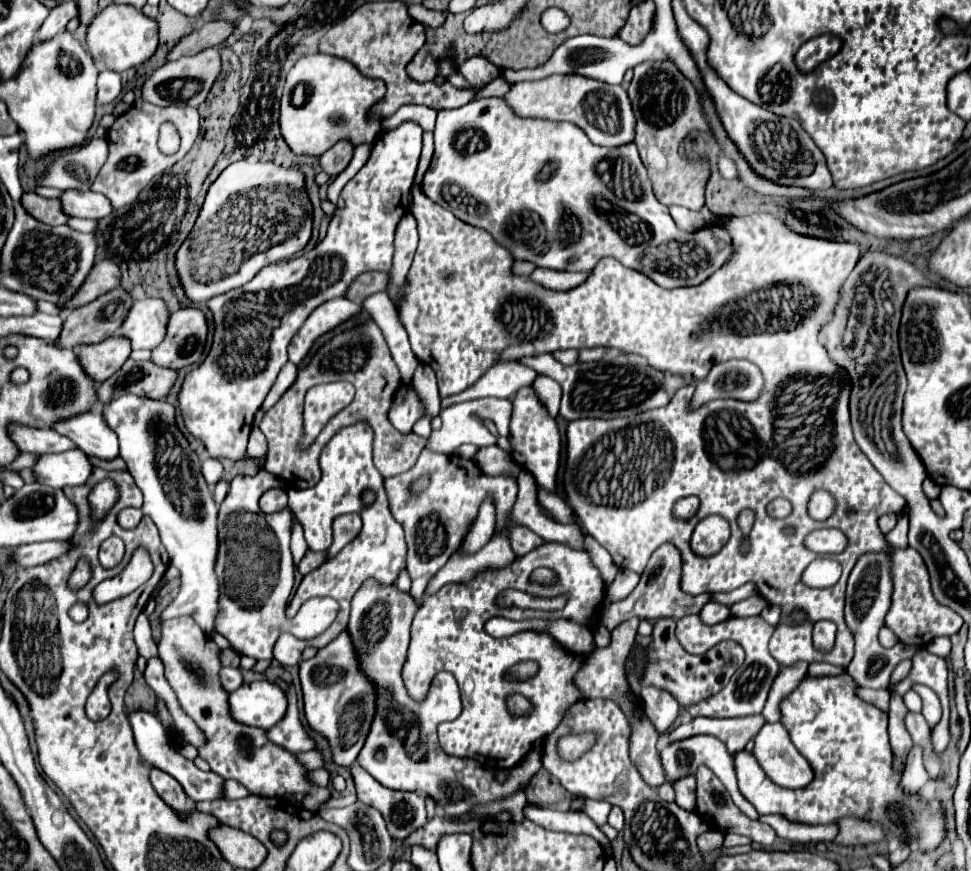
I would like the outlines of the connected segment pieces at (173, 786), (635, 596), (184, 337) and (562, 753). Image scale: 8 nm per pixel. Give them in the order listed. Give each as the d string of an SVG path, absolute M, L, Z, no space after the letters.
M151 769L151 785L153 785L155 791L159 793L159 797L161 797L171 809L175 809L175 813L179 813L183 819L187 817L187 813L189 813L187 795L183 793L183 787L181 787L173 777L169 777L167 773L163 773L163 771L159 771L159 769Z
M661 545L655 553L653 559L649 561L645 573L641 575L639 585L623 599L623 601L615 601L609 607L605 607L601 611L601 621L607 629L615 629L619 623L631 619L631 617L639 617L639 619L661 619L661 617L671 617L671 619L681 619L685 615L691 613L699 613L699 609L703 609L703 605L707 601L711 601L711 593L703 593L701 597L691 597L687 593L683 593L679 589L679 561L681 555L673 545Z
M185 307L171 313L165 339L151 351L151 361L159 367L181 369L197 365L203 359L207 339L207 321L203 311Z
M585 731L579 735L565 735L563 739L557 741L557 755L563 761L575 761L587 749L591 749L591 745L595 745L595 741L597 741L597 735L591 731Z

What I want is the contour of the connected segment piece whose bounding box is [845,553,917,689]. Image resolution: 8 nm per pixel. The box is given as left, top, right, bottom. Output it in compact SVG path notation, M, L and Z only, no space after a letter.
M881 553L863 555L849 575L847 603L845 603L845 621L855 635L855 657L847 665L847 673L861 687L887 689L893 667L903 659L911 659L911 655L915 655L917 651L915 645L905 645L905 643L897 643L897 649L883 649L877 641L877 633L883 627L883 619L891 605L891 591L893 587L891 587L889 559L881 559Z

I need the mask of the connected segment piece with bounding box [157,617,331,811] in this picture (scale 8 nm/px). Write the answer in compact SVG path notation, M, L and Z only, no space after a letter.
M173 617L163 621L159 639L159 659L165 665L165 677L175 691L181 709L195 721L205 735L205 745L199 747L199 757L205 759L213 773L223 779L239 781L251 795L283 797L287 793L307 793L303 807L319 811L319 805L331 797L325 787L315 787L307 781L307 771L297 763L295 755L271 743L263 729L247 727L233 721L227 703L227 691L219 683L219 647L209 641L201 627L191 617Z

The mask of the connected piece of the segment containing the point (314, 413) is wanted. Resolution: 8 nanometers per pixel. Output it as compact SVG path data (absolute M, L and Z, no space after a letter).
M329 383L311 387L305 395L305 421L303 437L299 439L299 449L307 449L321 433L325 423L353 401L353 395L355 389L349 383Z

